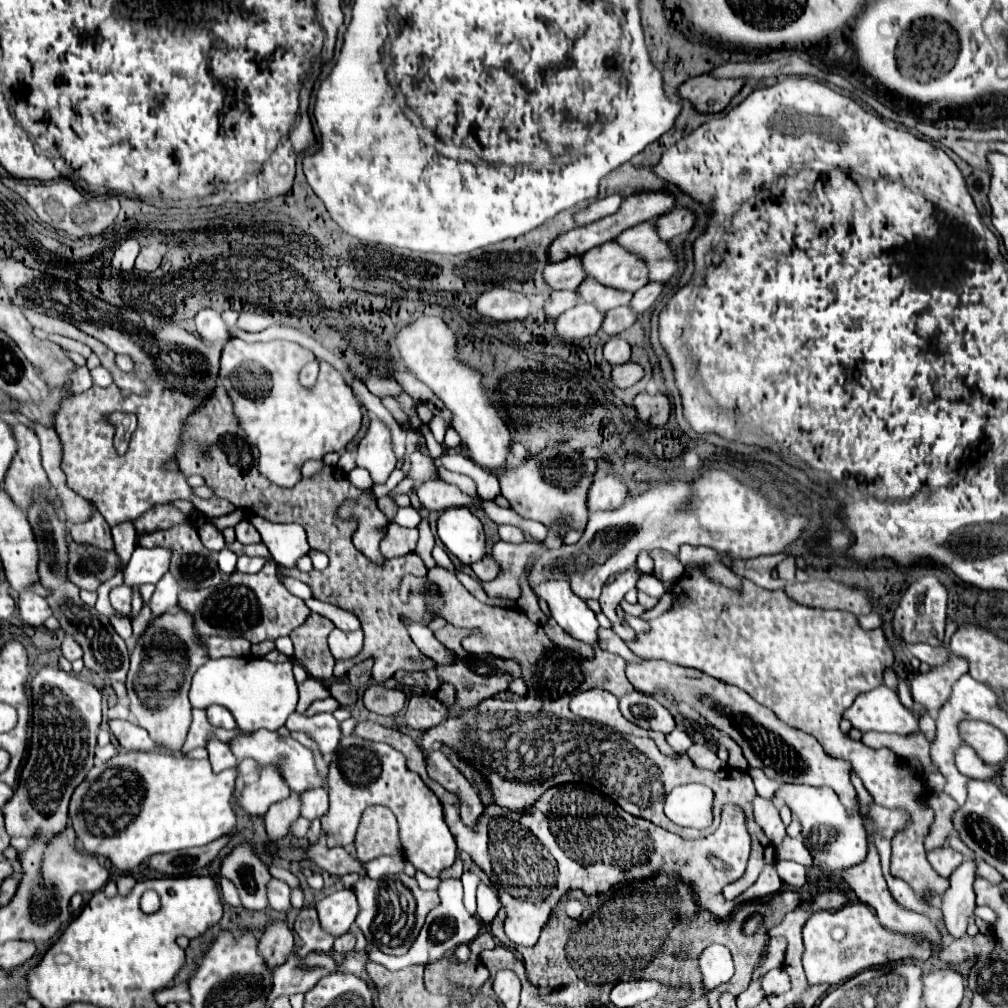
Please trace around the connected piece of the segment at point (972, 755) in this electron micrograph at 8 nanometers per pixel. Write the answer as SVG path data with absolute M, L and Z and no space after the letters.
M964 742L956 748L954 758L956 758L958 770L968 778L994 780L998 776L998 772L994 768L990 768L984 760L980 760L980 756L976 756L976 750L968 748L968 744L964 744Z

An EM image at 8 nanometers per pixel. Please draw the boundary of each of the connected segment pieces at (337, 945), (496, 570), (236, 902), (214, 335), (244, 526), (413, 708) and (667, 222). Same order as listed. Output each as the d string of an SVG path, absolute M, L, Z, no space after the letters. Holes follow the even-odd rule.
M352 930L346 932L346 934L342 934L342 936L336 938L336 942L334 942L334 950L336 950L338 954L350 952L350 950L354 950L354 946L356 946L356 936L352 934Z
M486 554L480 562L472 564L472 570L474 570L474 574L476 574L480 580L494 580L494 578L502 572L500 564L498 564L490 554Z
M222 878L220 880L220 892L222 892L222 898L230 904L230 906L240 906L240 896L236 892L236 886L228 880L228 878Z
M212 308L200 310L194 320L196 320L198 334L204 340L228 340L228 338L232 338L230 328L222 320L222 316L216 310L212 310Z
M242 520L242 522L236 526L236 540L242 542L242 544L256 544L256 542L260 542L260 534L258 534L258 530L250 524L250 520Z
M428 692L422 696L412 696L412 702L408 704L408 722L418 724L414 728L428 730L434 724L444 720L444 708L448 712L448 706L444 706L440 700L432 698ZM422 700L422 702L420 702Z
M676 206L668 214L664 214L656 220L656 230L658 230L660 238L672 240L680 234L690 232L694 228L694 222L696 222L696 212L694 210Z

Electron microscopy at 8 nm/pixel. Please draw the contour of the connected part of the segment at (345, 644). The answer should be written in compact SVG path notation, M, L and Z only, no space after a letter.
M334 628L334 632L328 638L328 644L330 644L332 656L336 660L348 660L362 650L362 630L342 632L342 630Z

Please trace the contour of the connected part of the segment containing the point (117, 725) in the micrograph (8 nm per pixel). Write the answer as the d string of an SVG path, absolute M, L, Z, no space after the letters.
M110 720L110 730L118 738L124 750L154 750L158 744L148 736L148 732L128 720Z

